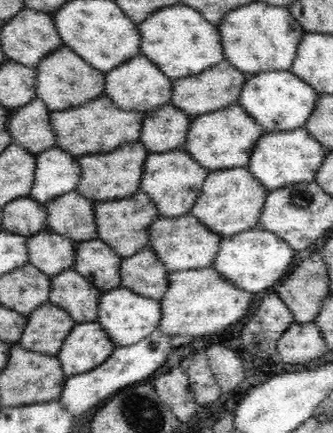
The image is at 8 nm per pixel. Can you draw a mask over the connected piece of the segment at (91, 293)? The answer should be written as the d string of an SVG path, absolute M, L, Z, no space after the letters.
M70 268L52 275L52 292L48 303L59 306L78 323L96 321L98 300L102 298L102 293Z

